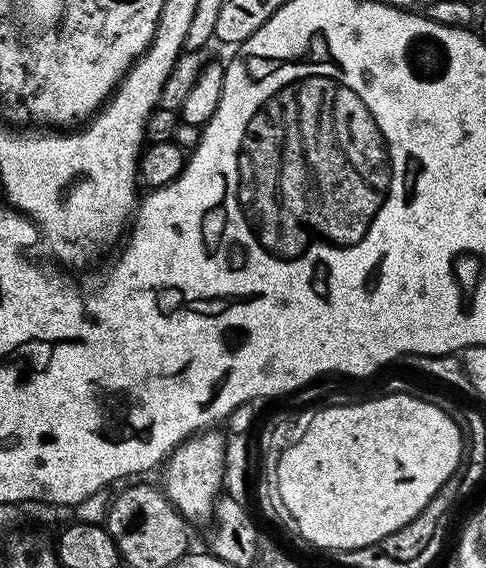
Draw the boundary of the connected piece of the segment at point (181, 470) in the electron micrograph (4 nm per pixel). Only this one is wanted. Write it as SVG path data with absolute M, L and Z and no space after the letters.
M204 430L190 436L171 451L162 465L163 492L173 502L173 506L183 515L188 522L194 520L212 519L215 504L221 498L224 491L223 471L225 470L226 442L222 431Z

